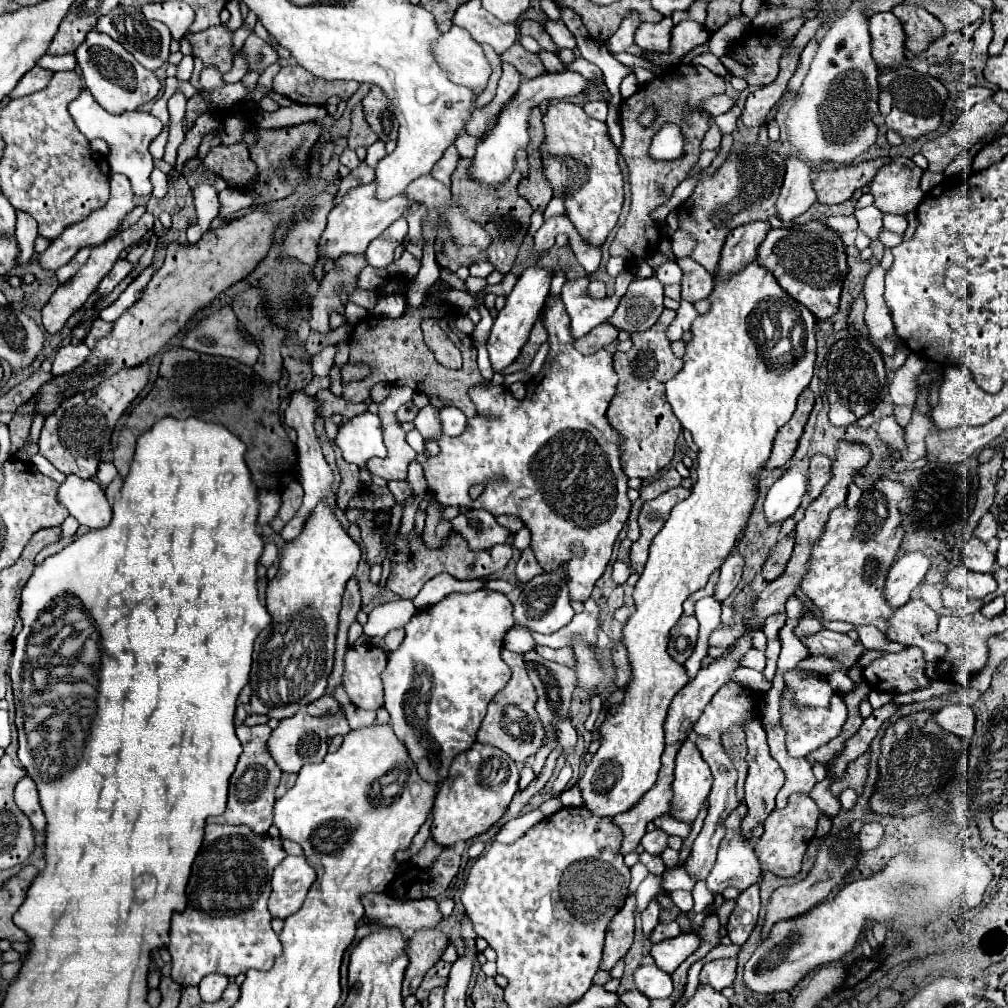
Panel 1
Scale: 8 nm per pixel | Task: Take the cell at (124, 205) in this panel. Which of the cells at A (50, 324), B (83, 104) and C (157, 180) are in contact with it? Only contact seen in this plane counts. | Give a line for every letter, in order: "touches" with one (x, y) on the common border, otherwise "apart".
A: touches (100, 243)
B: touches (127, 180)
C: apart

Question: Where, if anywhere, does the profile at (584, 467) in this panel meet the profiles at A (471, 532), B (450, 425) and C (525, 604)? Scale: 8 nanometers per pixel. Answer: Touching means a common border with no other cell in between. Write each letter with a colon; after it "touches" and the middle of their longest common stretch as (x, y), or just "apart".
A: touches (485, 510)
B: touches (460, 434)
C: touches (566, 575)

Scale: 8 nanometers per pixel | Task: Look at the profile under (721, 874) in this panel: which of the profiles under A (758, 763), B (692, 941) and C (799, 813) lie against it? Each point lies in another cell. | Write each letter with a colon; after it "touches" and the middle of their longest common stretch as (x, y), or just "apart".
A: touches (744, 835)
B: apart
C: touches (757, 857)

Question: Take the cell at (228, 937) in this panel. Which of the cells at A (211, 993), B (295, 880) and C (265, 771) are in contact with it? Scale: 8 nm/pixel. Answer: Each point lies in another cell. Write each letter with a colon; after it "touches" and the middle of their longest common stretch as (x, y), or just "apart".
A: touches (212, 973)
B: touches (271, 888)
C: touches (237, 824)

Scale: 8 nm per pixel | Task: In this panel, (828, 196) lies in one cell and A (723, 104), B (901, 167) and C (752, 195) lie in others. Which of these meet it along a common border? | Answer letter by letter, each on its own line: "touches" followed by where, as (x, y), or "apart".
A: apart
B: touches (880, 168)
C: apart

